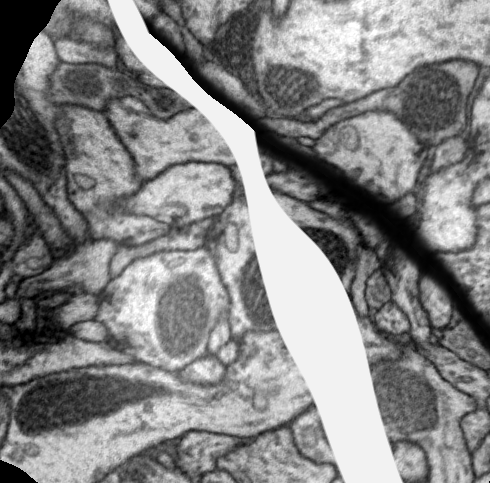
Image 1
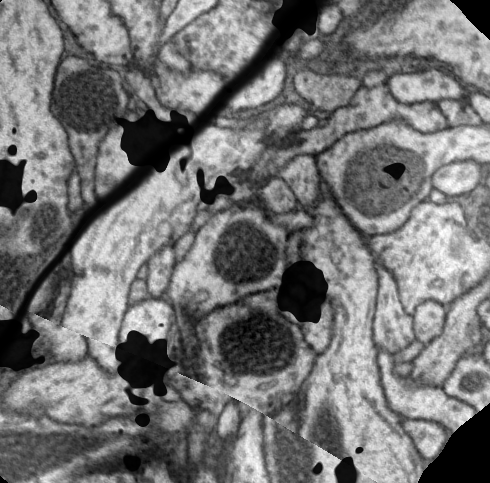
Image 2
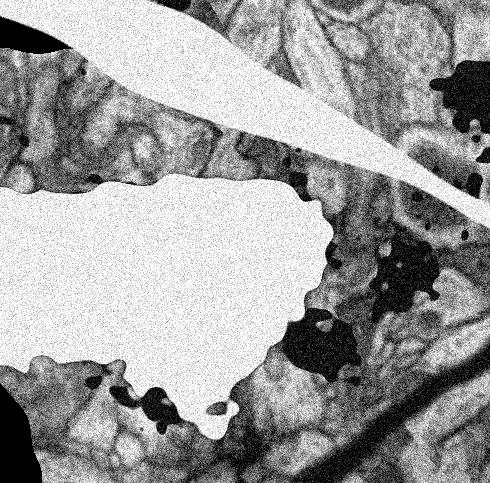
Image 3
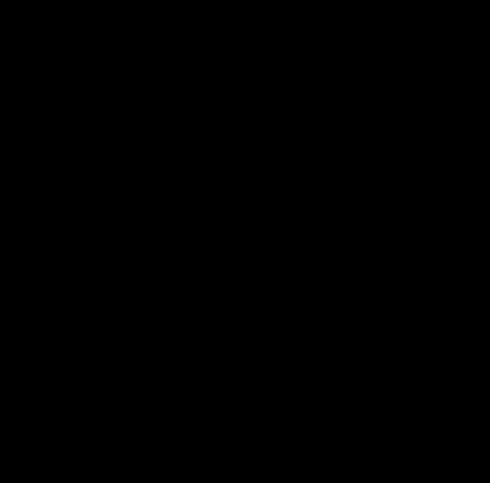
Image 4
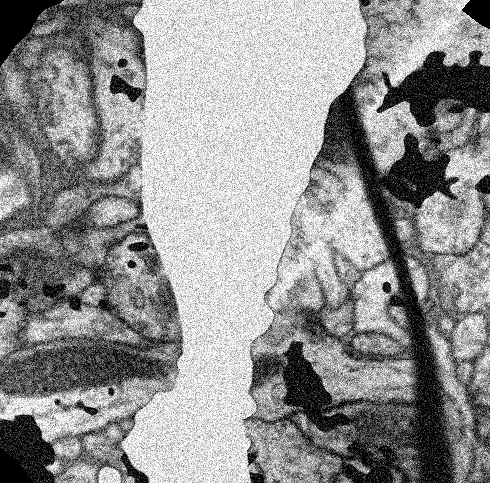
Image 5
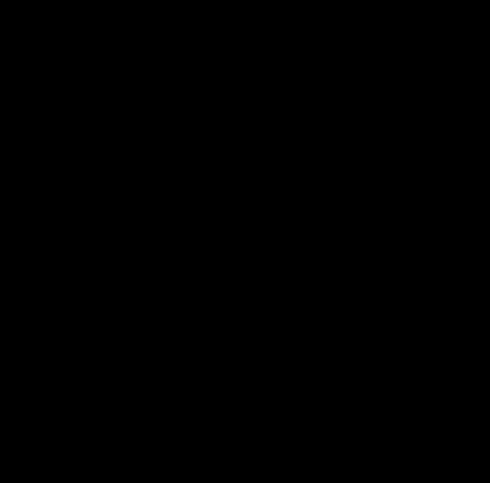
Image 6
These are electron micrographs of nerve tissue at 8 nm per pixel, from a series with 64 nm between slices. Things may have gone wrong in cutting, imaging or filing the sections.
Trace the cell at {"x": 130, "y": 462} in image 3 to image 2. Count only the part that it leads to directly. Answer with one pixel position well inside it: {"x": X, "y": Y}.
{"x": 228, "y": 422}

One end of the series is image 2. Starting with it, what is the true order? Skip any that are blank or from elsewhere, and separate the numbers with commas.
2, 1, 5, 3

